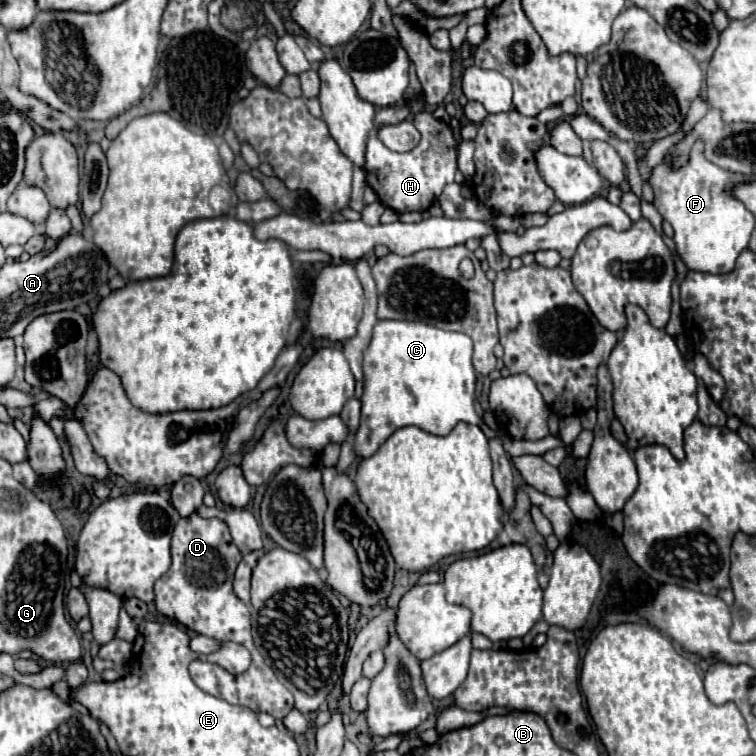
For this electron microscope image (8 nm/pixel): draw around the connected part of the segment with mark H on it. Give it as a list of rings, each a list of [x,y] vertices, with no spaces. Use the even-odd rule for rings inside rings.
[[[432,113],[414,115],[416,129],[420,131],[420,143],[408,153],[392,153],[384,147],[378,135],[372,131],[366,147],[366,183],[378,193],[380,201],[396,213],[406,211],[428,211],[430,205],[440,197],[442,189],[454,183],[458,171],[458,141],[448,123],[436,119]]]

